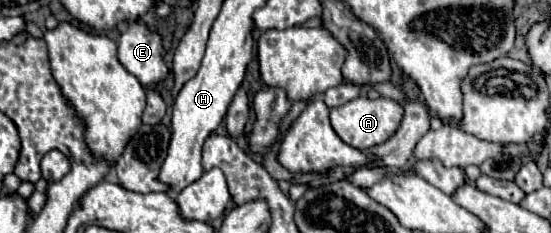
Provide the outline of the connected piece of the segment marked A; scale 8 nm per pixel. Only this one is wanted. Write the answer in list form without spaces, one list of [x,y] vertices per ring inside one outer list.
[[[365,95],[353,99],[341,107],[333,107],[331,115],[329,115],[331,127],[341,137],[341,141],[345,141],[347,145],[361,149],[361,151],[387,141],[397,131],[401,117],[403,117],[403,107],[397,101],[387,99],[387,97],[379,97],[379,99],[371,101]]]

